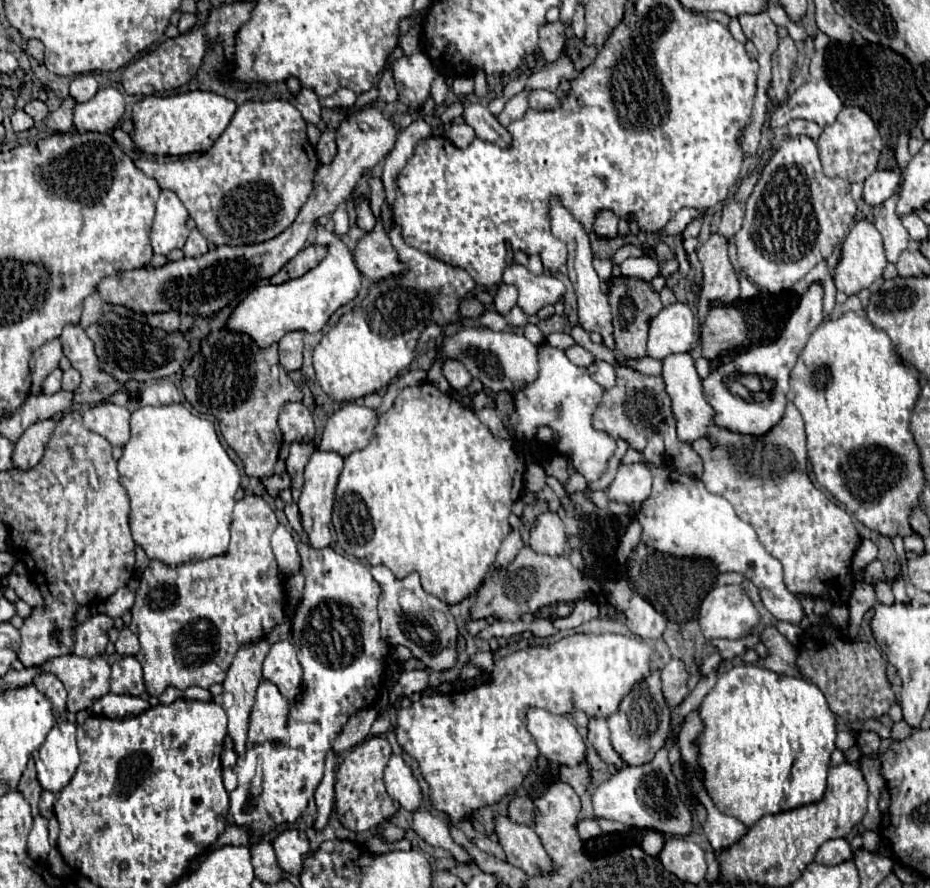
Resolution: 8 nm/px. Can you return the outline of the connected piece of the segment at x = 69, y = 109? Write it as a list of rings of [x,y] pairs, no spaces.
[[[65,98],[63,104],[47,116],[45,120],[47,128],[53,132],[69,132],[73,128],[73,106],[75,106],[75,100]]]

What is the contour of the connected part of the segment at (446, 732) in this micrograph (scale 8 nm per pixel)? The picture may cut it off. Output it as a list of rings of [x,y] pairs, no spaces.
[[[571,634],[549,646],[525,646],[497,658],[491,680],[466,692],[421,696],[407,708],[395,708],[389,704],[387,690],[383,690],[379,702],[375,704],[377,720],[373,722],[371,732],[387,732],[393,726],[399,746],[417,760],[419,772],[429,784],[433,808],[445,812],[451,822],[461,822],[483,806],[499,804],[503,796],[515,792],[523,778],[537,768],[539,748],[523,720],[523,712],[527,708],[543,708],[559,716],[567,716],[571,710],[581,710],[589,718],[607,718],[617,710],[621,698],[641,678],[645,678],[645,674],[649,674],[651,652],[653,648],[647,642],[621,634]]]

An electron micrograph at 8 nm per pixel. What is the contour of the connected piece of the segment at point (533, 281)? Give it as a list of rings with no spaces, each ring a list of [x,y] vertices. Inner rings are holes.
[[[507,264],[503,270],[503,282],[513,284],[519,290],[519,302],[521,310],[531,316],[537,314],[541,306],[555,304],[565,294],[565,284],[551,274],[535,276],[521,264]]]

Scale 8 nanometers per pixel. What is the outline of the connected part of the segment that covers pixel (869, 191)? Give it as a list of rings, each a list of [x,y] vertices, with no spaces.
[[[875,170],[869,178],[863,182],[863,200],[871,206],[879,206],[889,198],[889,194],[895,192],[899,184],[899,174],[891,170]]]

